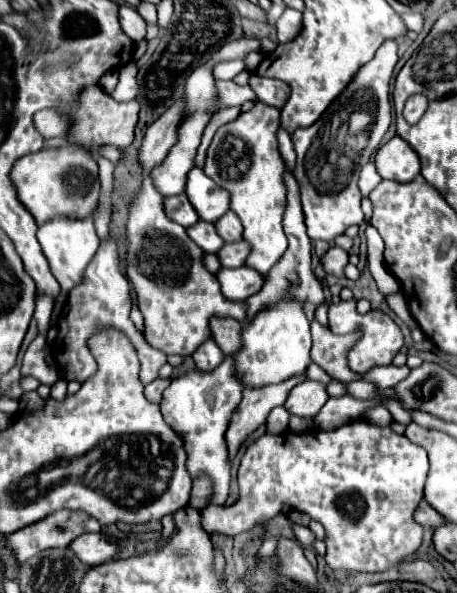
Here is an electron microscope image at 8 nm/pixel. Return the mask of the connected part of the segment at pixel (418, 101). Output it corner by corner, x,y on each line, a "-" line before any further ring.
413,95
407,99
405,103
405,109
403,109
403,117
409,121
409,123
417,123
417,119
425,113
427,109
427,99
423,95

